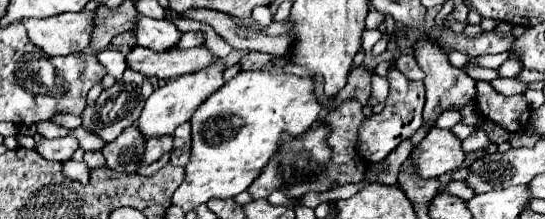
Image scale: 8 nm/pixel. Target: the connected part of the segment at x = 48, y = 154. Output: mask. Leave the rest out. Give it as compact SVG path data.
M71 136L65 138L55 138L55 140L41 140L35 150L45 158L45 160L57 160L57 162L67 162L71 160L73 152L79 148L77 140Z

